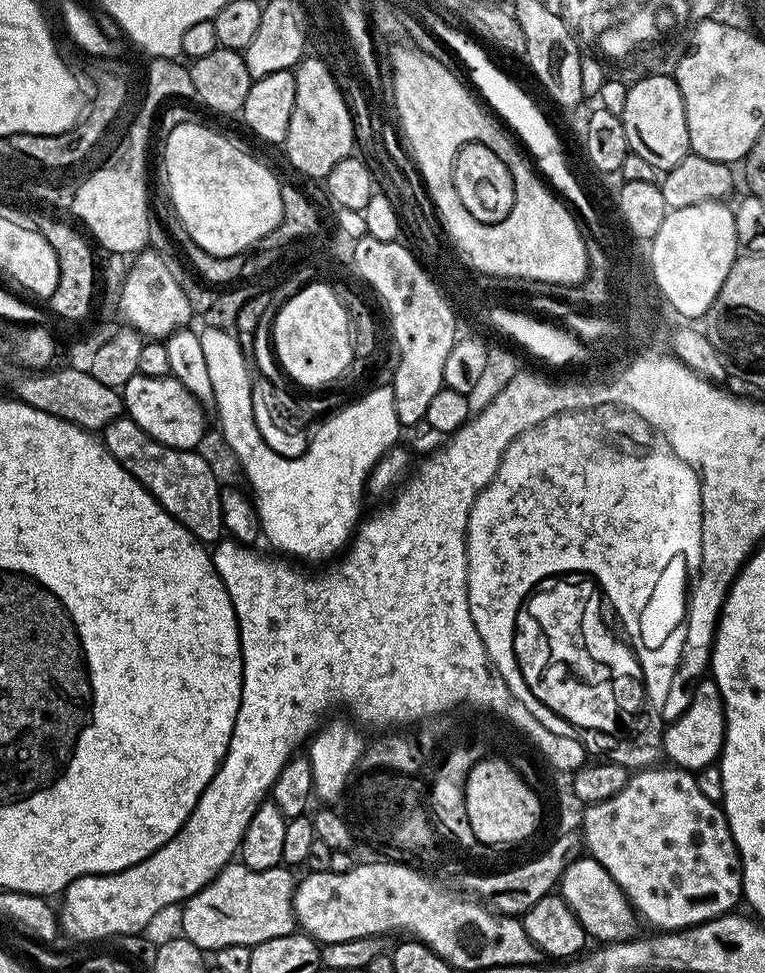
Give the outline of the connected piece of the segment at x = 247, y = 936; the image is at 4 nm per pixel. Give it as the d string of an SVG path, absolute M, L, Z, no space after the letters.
M239 862L227 864L198 894L184 901L180 912L180 928L183 939L194 942L201 950L215 950L222 946L247 944L255 946L270 938L291 936L297 931L296 912L292 909L292 896L296 893L297 877L291 876L287 867L270 870L250 870Z

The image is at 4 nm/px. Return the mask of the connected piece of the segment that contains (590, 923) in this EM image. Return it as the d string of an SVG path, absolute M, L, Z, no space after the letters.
M581 855L569 864L560 878L558 892L568 903L570 910L574 910L578 922L582 922L585 933L591 939L593 936L596 942L630 940L637 935L638 917L632 904L618 886L618 882L614 882L614 878L610 878L604 867L591 856Z

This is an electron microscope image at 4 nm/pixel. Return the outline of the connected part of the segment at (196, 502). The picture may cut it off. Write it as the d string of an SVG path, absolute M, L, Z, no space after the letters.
M128 415L110 422L102 430L106 450L152 495L164 510L182 526L189 536L212 546L225 535L220 501L221 481L216 481L212 468L200 452L193 449L176 449L156 441L135 424Z

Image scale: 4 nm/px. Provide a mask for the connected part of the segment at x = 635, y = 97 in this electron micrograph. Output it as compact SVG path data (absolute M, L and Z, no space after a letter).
M672 76L648 77L628 86L624 110L619 116L626 131L629 151L657 170L678 166L690 155L688 127L682 94Z

